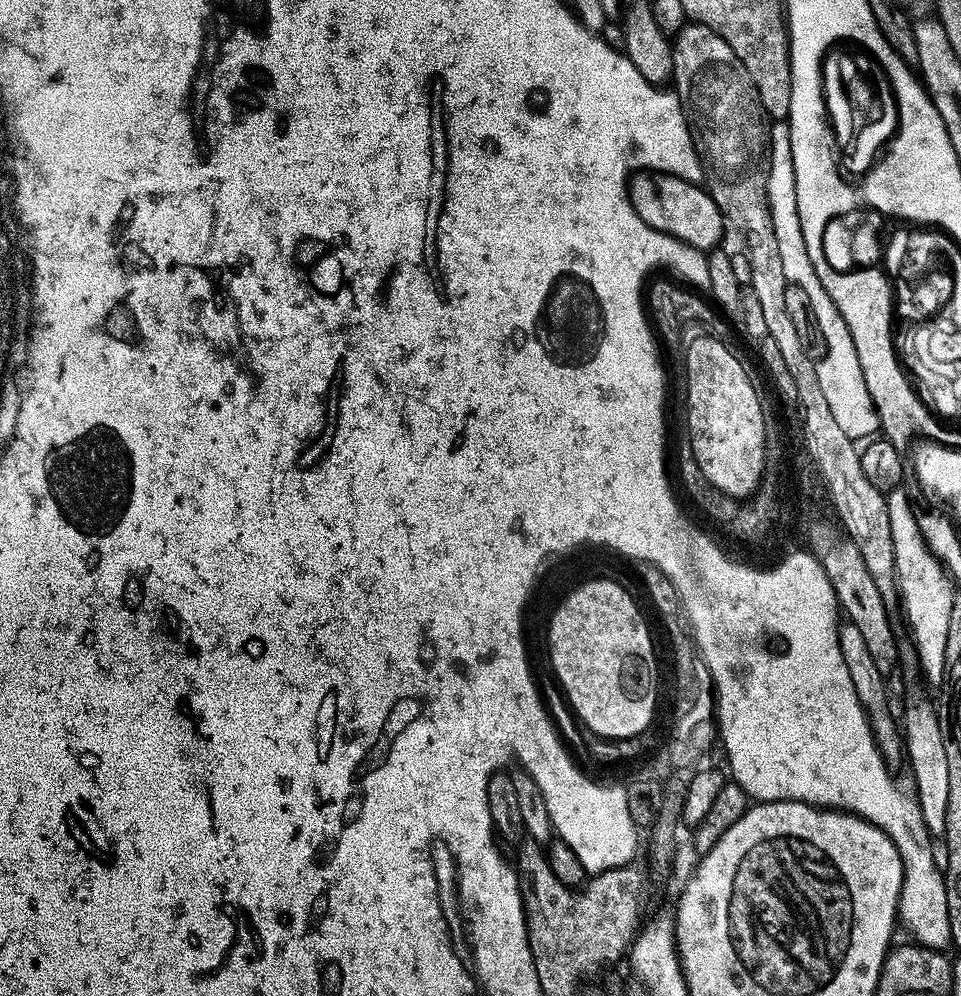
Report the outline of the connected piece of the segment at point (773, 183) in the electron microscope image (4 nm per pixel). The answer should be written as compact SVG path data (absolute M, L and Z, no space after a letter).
M784 122L773 123L770 128L770 167L766 193L768 205L772 207L774 234L778 238L778 254L782 254L782 270L786 270L786 278L791 287L806 290L806 298L810 298L810 310L814 310L818 330L826 342L823 358L816 361L822 395L834 413L838 427L847 436L852 436L854 432L852 420L875 421L876 408L872 405L870 390L866 390L866 378L862 378L862 366L858 366L858 350L854 350L854 338L850 338L850 330L838 306L834 306L830 294L826 294L826 286L822 286L810 262L810 254L806 254L806 238L802 238L802 222L798 222L798 198L794 182L794 162L790 154L790 134L787 123Z

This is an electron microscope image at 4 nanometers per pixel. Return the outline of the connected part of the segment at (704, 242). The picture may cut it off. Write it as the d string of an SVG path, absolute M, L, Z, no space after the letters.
M641 170L631 177L628 199L632 201L638 218L642 218L646 226L678 238L691 248L715 249L719 245L716 243L724 236L726 227L724 215L712 195L708 193L707 187L699 183L683 180L677 176L653 174Z

